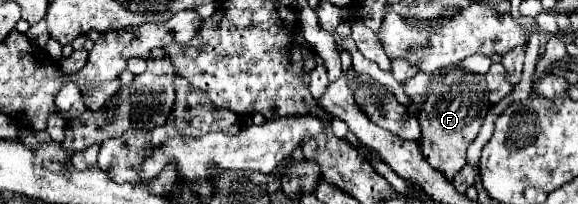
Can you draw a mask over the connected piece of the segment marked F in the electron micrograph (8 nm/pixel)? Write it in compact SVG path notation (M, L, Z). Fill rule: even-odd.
M452 66L444 72L442 82L432 82L426 94L426 100L418 112L418 120L422 126L422 154L436 170L444 172L448 180L466 164L466 148L476 138L484 114L490 108L488 102L488 86L482 74L470 74L462 66ZM476 100L476 104L466 104Z

